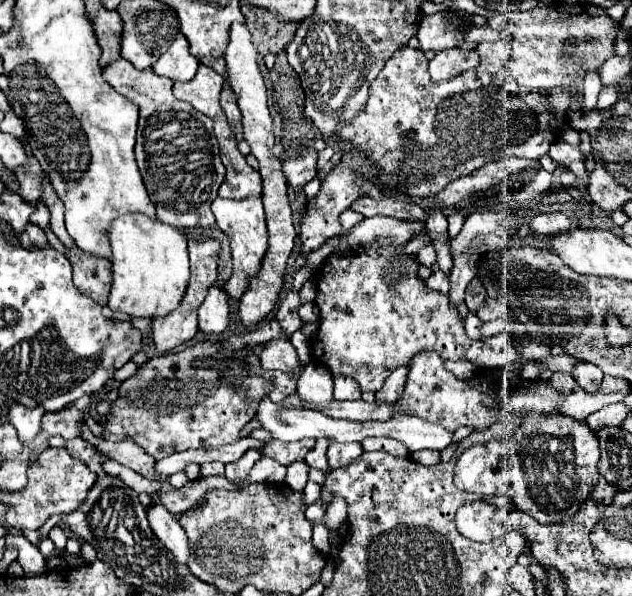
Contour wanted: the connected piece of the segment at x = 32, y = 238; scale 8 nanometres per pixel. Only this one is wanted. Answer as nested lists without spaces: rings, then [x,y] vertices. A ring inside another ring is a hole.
[[[33,223],[27,227],[25,233],[17,235],[17,237],[19,237],[19,243],[21,243],[23,247],[27,247],[27,249],[45,249],[45,247],[47,247],[47,237],[45,237],[45,233],[43,233],[37,225],[33,225]]]

